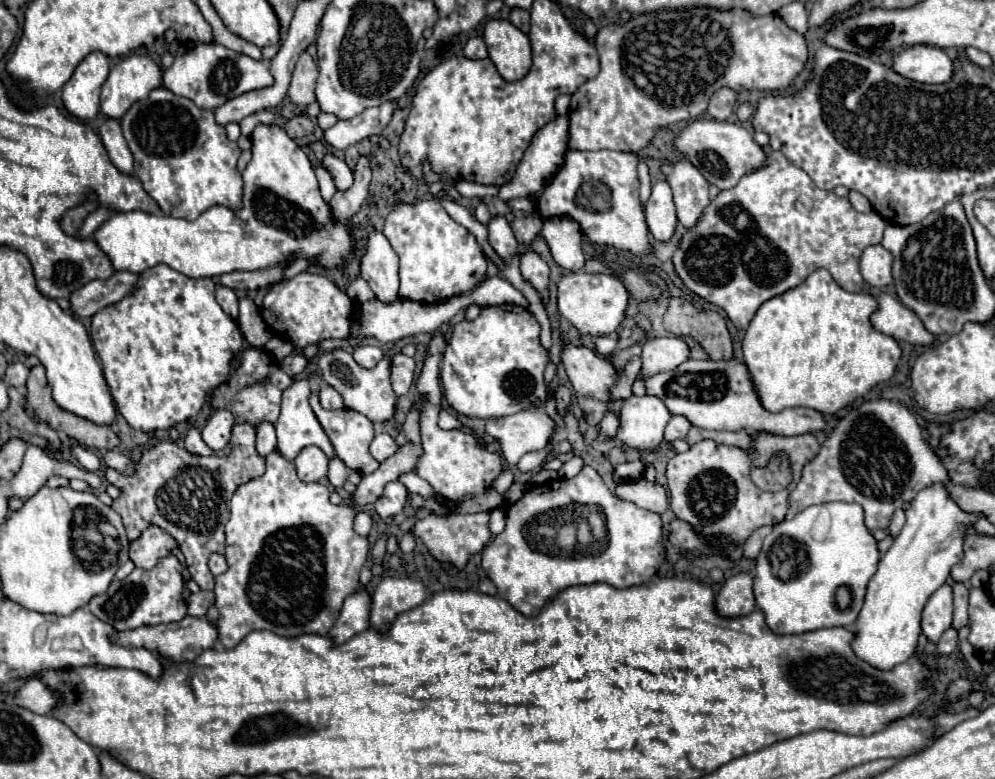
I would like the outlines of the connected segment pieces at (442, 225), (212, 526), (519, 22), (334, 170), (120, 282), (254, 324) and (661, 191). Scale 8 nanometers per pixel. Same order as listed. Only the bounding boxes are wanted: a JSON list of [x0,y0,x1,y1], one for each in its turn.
[[385,199,487,303],[105,423,265,589],[509,7,529,33],[323,153,353,191],[69,271,139,317],[239,297,273,349],[645,181,677,241]]

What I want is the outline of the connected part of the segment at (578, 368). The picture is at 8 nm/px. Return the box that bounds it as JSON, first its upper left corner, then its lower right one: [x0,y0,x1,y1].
[561,345,623,421]

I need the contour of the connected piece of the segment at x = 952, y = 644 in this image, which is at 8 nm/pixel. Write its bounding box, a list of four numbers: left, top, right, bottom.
[937,627,959,653]

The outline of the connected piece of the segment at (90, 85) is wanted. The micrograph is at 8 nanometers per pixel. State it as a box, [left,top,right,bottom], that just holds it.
[62,51,107,119]

